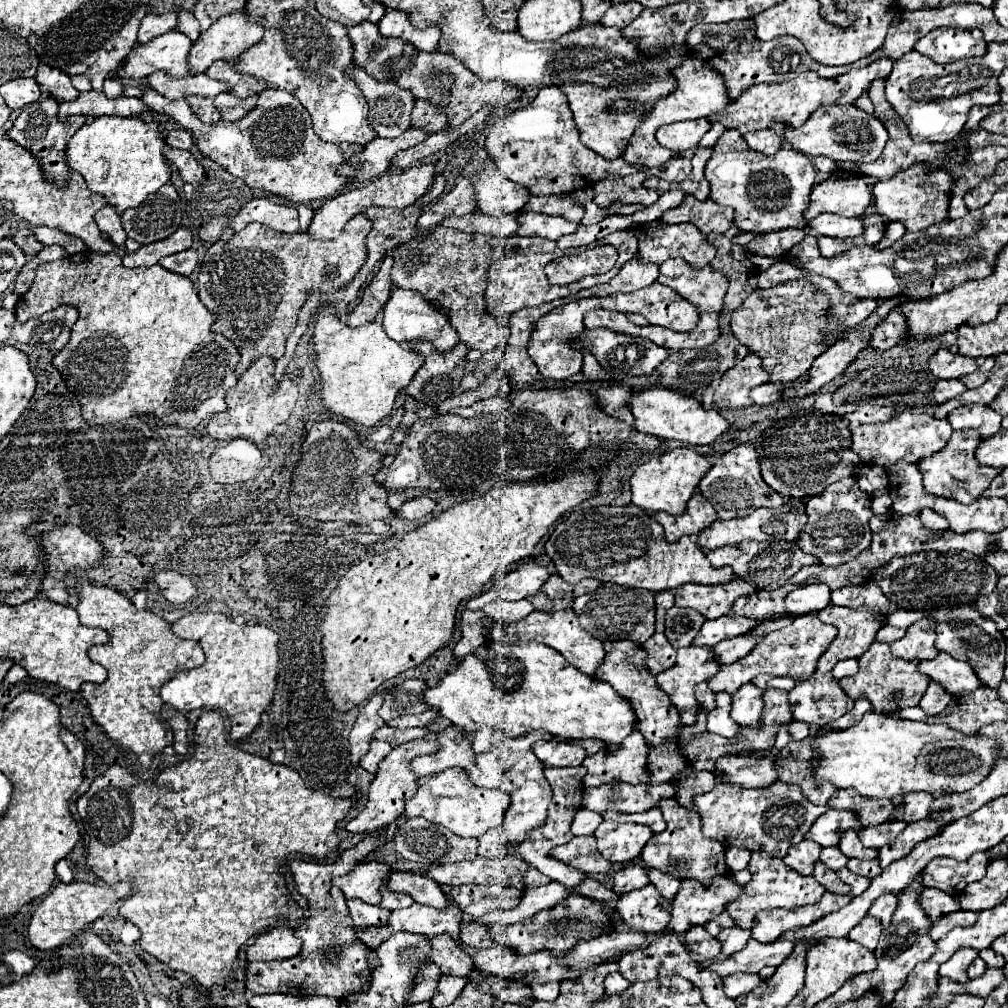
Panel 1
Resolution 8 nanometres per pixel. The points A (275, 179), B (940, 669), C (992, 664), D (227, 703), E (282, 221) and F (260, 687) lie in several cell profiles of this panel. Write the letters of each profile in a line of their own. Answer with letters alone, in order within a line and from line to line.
A
B
C
D F
E

